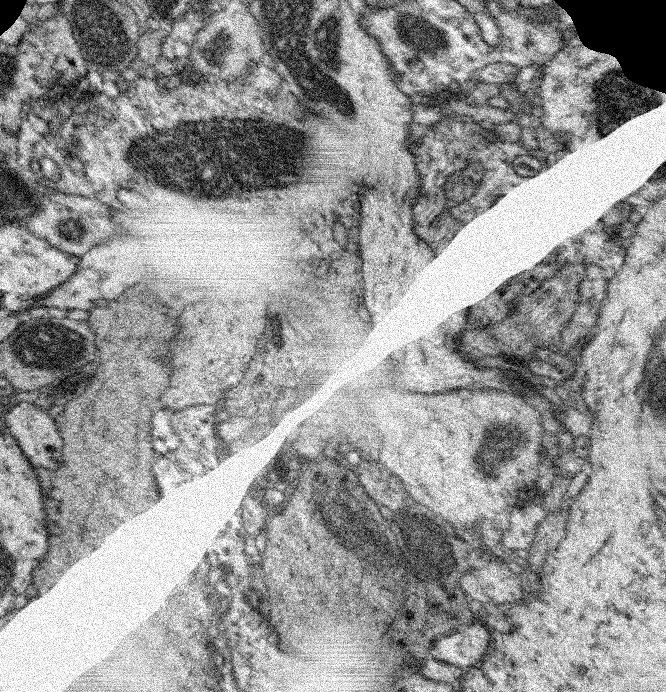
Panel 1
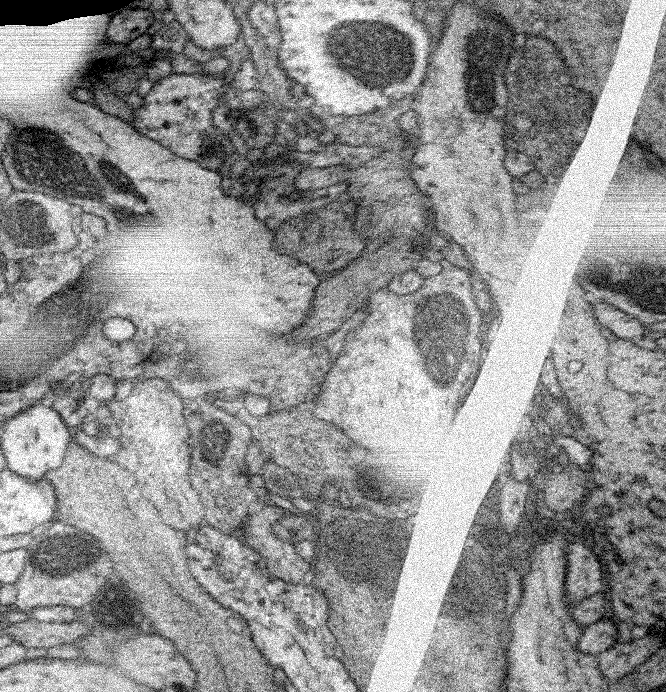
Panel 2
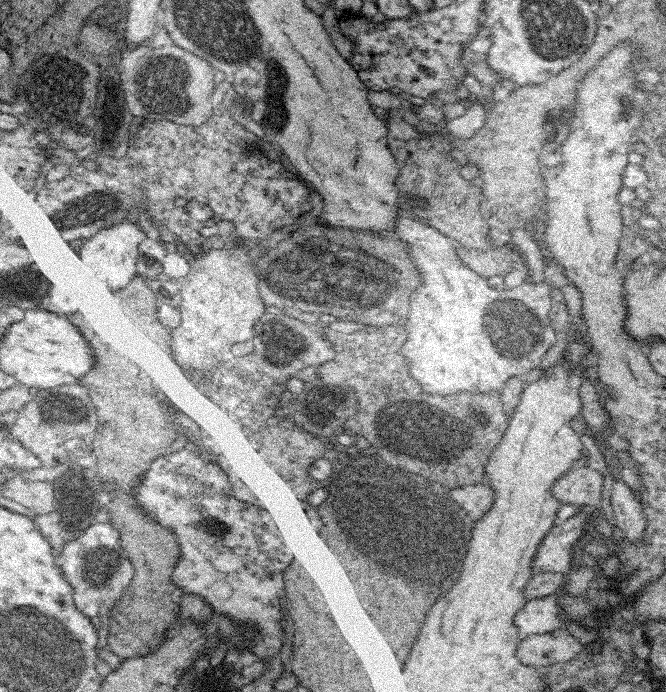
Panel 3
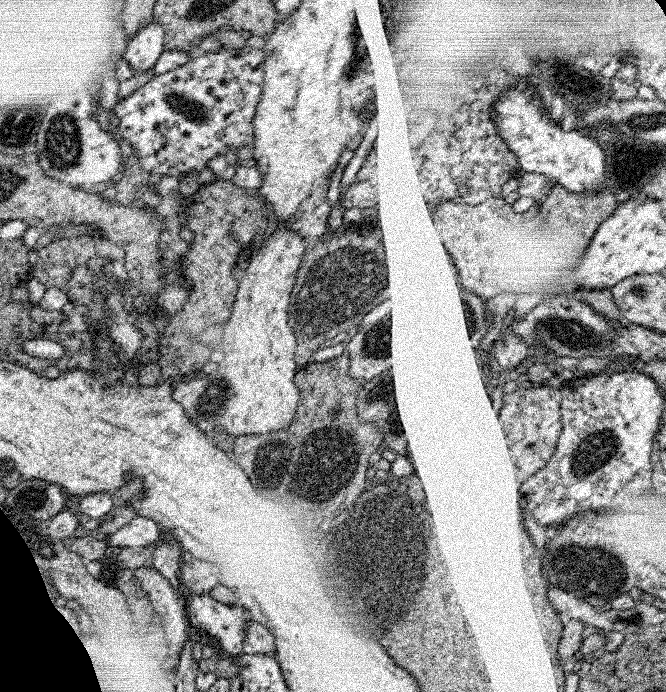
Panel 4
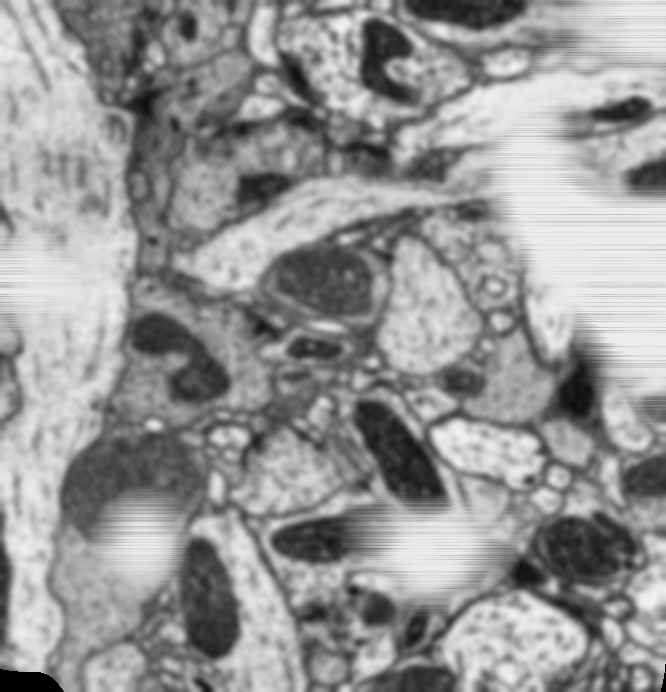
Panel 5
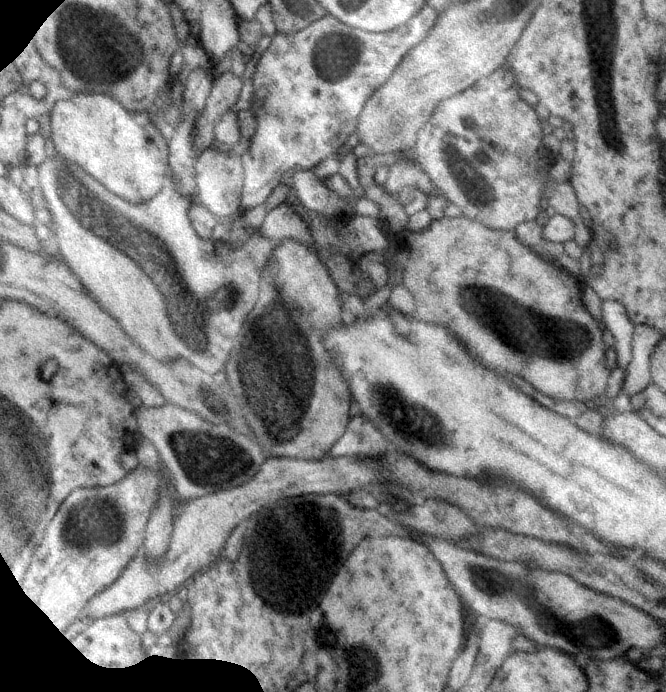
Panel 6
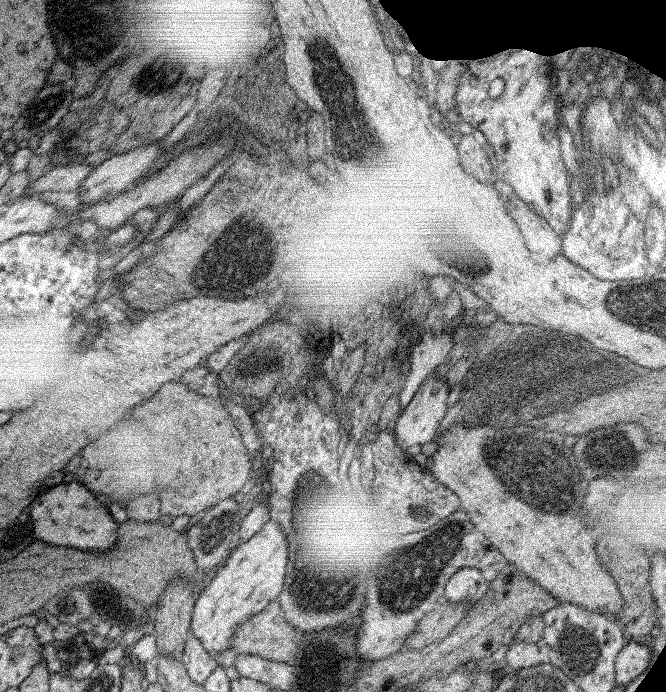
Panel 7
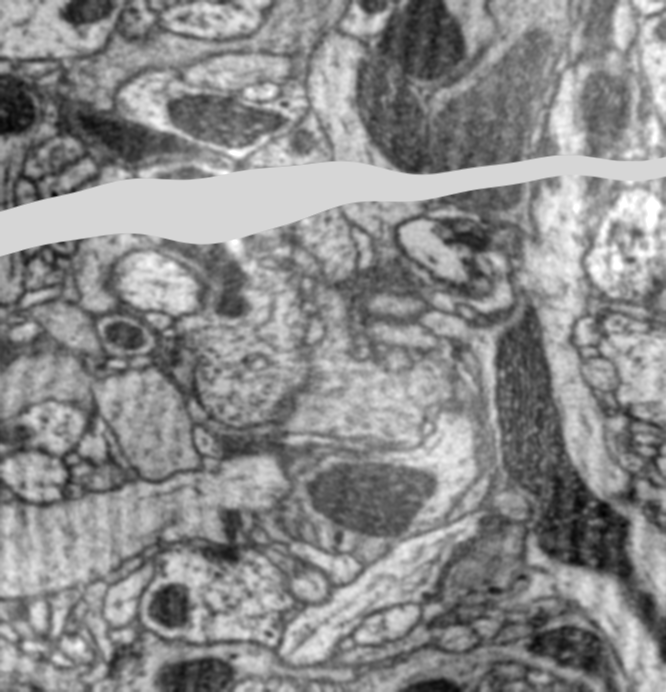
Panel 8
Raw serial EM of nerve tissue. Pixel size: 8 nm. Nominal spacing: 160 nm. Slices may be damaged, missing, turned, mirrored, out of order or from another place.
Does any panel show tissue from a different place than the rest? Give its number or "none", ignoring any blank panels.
6

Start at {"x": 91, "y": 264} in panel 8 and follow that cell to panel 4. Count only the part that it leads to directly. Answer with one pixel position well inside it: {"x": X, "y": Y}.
{"x": 656, "y": 303}

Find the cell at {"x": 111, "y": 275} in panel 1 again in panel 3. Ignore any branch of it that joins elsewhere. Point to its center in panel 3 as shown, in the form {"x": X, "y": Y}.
{"x": 106, "y": 263}

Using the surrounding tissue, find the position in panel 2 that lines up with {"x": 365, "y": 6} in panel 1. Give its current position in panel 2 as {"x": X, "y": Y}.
{"x": 105, "y": 120}

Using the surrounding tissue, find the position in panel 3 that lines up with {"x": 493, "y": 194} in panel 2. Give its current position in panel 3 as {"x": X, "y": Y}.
{"x": 604, "y": 209}

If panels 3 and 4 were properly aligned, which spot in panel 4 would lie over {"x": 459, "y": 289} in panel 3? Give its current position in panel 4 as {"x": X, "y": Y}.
{"x": 247, "y": 345}

